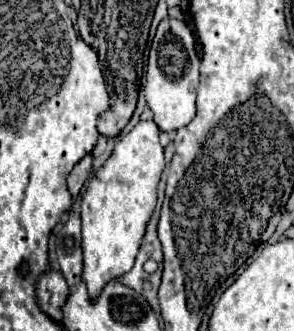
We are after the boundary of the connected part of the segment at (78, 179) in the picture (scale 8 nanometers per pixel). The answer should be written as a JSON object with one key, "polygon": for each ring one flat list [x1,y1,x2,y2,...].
{"polygon":[[84,156,84,158,72,168,72,172,68,174,68,190,70,190,70,194,72,194,74,198,78,196,80,188,84,186,84,182,86,182,86,178,88,178,90,164,92,164,92,156]]}

